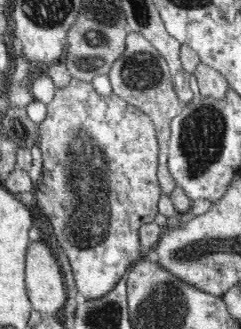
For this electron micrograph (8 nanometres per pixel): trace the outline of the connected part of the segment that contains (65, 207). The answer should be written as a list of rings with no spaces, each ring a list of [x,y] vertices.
[[[72,78],[65,87],[55,89],[53,101],[46,104],[46,117],[38,125],[39,129],[39,149],[42,153],[42,176],[38,185],[34,185],[34,203],[39,214],[45,214],[51,222],[51,229],[55,229],[55,241],[59,241],[61,246],[59,249],[63,251],[71,267],[73,267],[73,275],[79,287],[79,293],[87,300],[98,301],[105,299],[110,293],[109,289],[113,289],[113,285],[117,285],[125,273],[137,262],[139,255],[147,255],[142,250],[139,240],[139,231],[141,225],[155,221],[159,209],[157,203],[161,199],[161,186],[157,180],[157,167],[159,167],[159,144],[157,144],[157,132],[151,118],[141,111],[141,109],[131,105],[125,100],[121,100],[119,96],[114,93],[109,95],[102,95],[97,93],[93,88],[93,84],[87,81]]]

